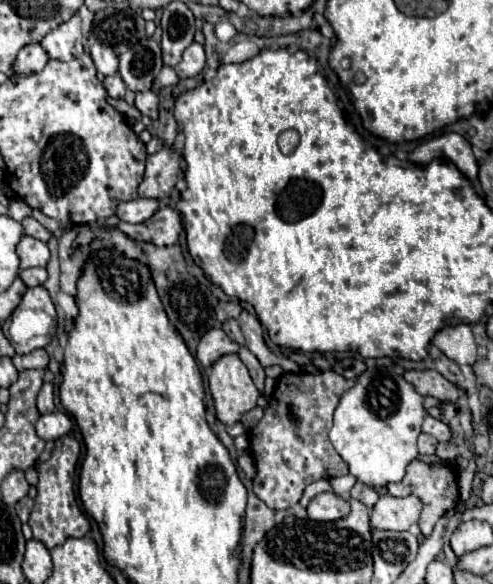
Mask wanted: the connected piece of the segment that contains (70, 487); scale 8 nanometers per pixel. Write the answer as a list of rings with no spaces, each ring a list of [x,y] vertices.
[[[62,436],[56,440],[56,446],[52,450],[52,456],[48,462],[42,462],[38,470],[38,496],[34,500],[34,508],[30,514],[30,528],[34,532],[34,538],[44,542],[44,546],[50,550],[58,544],[64,544],[66,538],[82,538],[90,530],[90,522],[86,516],[80,512],[76,494],[74,494],[74,474],[76,474],[76,464],[78,464],[78,454],[80,446],[72,436]]]

